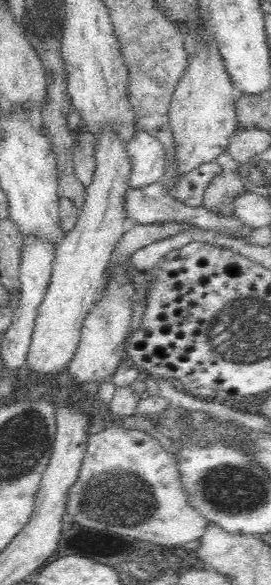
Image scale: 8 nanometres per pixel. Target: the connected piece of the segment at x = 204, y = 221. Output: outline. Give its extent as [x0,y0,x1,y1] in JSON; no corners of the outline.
[124,182,253,241]

